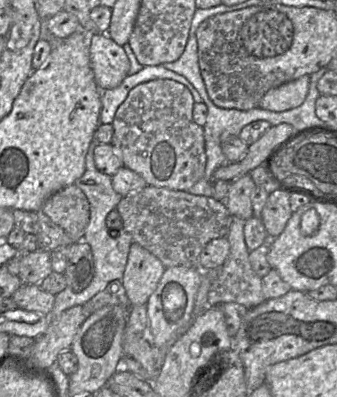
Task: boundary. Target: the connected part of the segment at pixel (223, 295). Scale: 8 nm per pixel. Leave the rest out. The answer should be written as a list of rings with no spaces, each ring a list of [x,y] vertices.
[[[233,217],[227,234],[229,254],[221,266],[217,279],[211,283],[207,295],[208,307],[233,302],[251,309],[267,300],[262,288],[262,278],[256,274],[249,262],[249,250],[246,246],[243,232],[245,221],[239,217]]]

